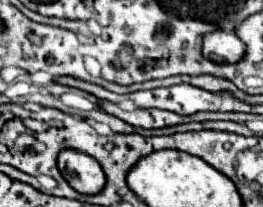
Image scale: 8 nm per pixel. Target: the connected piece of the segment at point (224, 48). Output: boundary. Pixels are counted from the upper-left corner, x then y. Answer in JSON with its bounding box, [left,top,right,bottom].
[202,31,244,63]

